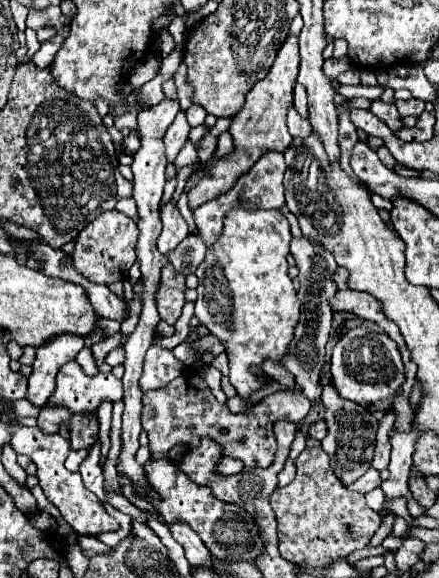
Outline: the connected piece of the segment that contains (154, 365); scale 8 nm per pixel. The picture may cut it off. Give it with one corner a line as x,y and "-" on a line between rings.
151,345
145,355
145,369
141,375
141,391
151,391
165,387
175,377
179,377
185,369
185,363
175,359
175,355
167,349

